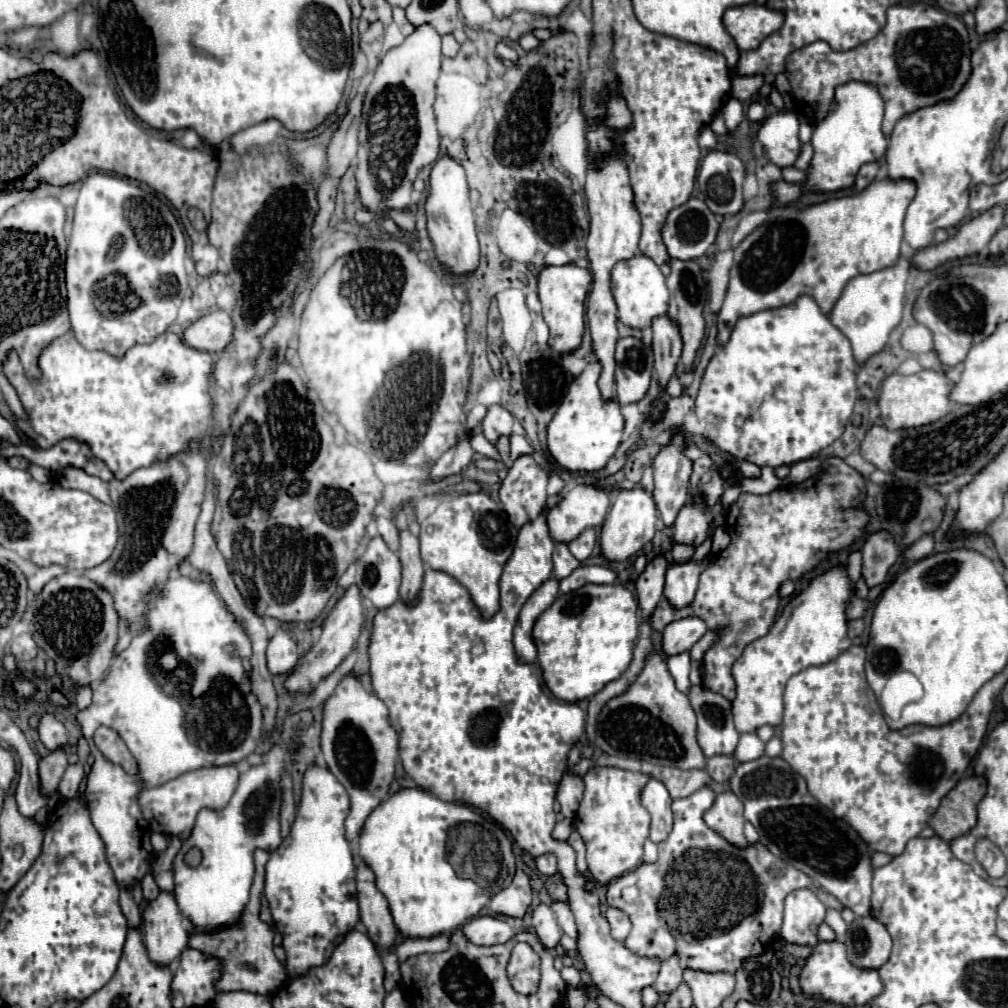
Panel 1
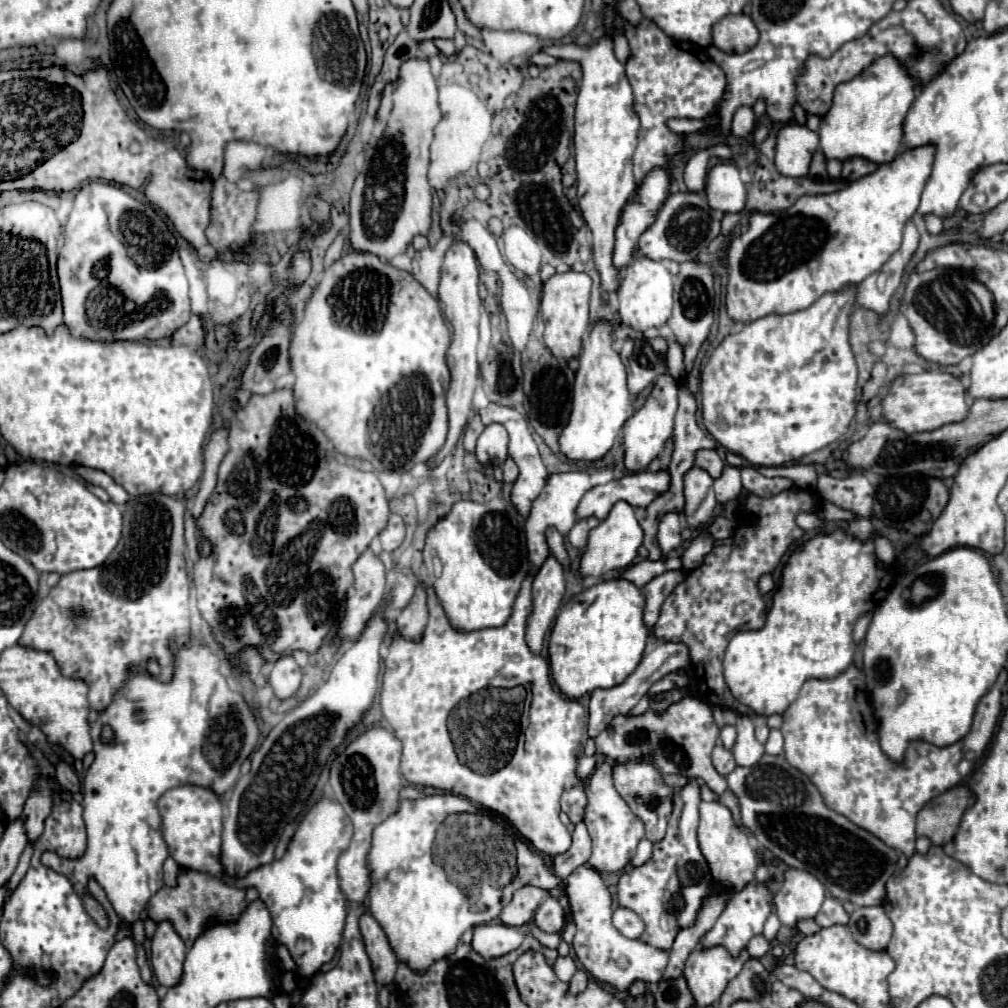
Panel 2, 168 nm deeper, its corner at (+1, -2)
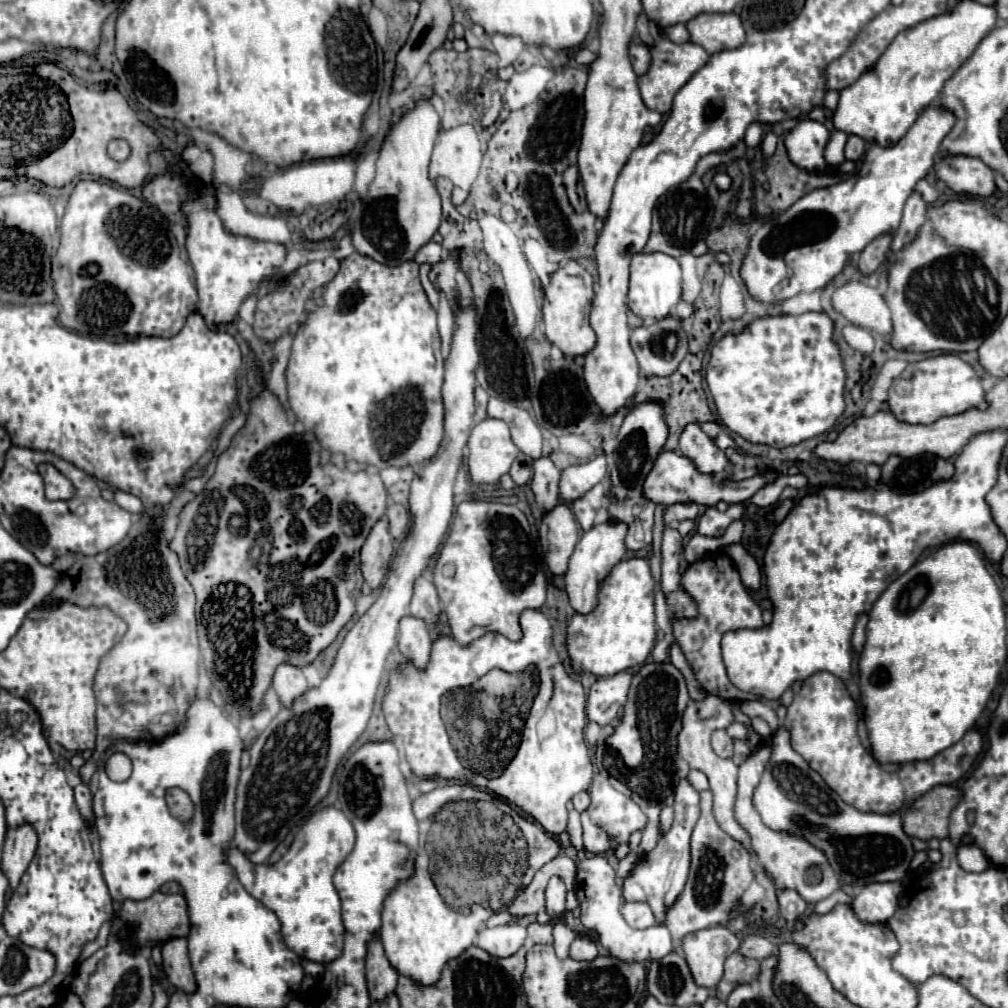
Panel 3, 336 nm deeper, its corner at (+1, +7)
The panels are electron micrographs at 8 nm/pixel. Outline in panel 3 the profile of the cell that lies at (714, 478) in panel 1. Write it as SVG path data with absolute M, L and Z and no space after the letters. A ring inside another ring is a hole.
M703 423L701 427L703 427L703 431L707 435L711 435L715 439L715 443L719 445L719 449L727 449L729 445L735 445L733 439L731 439L731 435L729 435L729 431L727 431L727 427L723 427L719 423Z

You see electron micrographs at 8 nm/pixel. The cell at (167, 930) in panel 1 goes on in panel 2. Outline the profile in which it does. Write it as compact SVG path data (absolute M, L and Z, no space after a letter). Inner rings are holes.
M161 920L151 938L151 968L159 984L175 986L183 972L185 944L169 920Z

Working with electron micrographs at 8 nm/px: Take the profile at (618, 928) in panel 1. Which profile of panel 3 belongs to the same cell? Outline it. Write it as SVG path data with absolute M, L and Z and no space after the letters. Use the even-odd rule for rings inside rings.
M625 903L623 915L625 915L627 923L637 929L647 929L647 927L655 925L655 915L647 903Z

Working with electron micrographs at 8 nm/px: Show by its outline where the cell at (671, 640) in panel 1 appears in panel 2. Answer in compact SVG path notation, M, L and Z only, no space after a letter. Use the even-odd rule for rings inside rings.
M659 642L657 648L653 648L651 652L647 652L643 656L637 670L623 684L609 688L609 690L595 690L593 698L589 702L589 738L595 738L601 730L605 730L613 716L627 714L643 698L643 694L653 686L653 682L657 682L659 678L663 678L669 672L685 670L687 664L689 664L689 652L683 642Z

